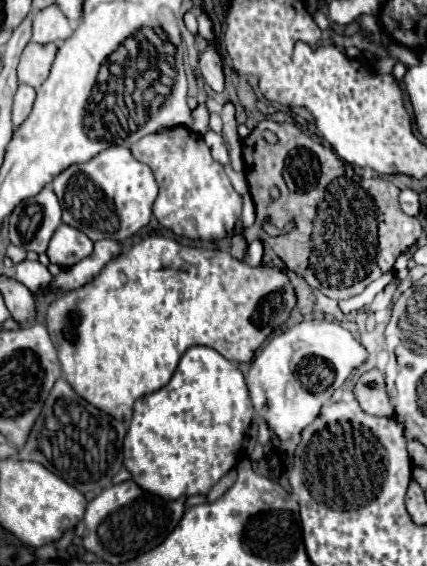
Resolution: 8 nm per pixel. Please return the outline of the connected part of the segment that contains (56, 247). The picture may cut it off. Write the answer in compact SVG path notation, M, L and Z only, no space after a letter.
M65 223L57 227L47 249L49 261L59 267L71 267L77 261L89 257L91 253L93 253L93 241L79 229Z

